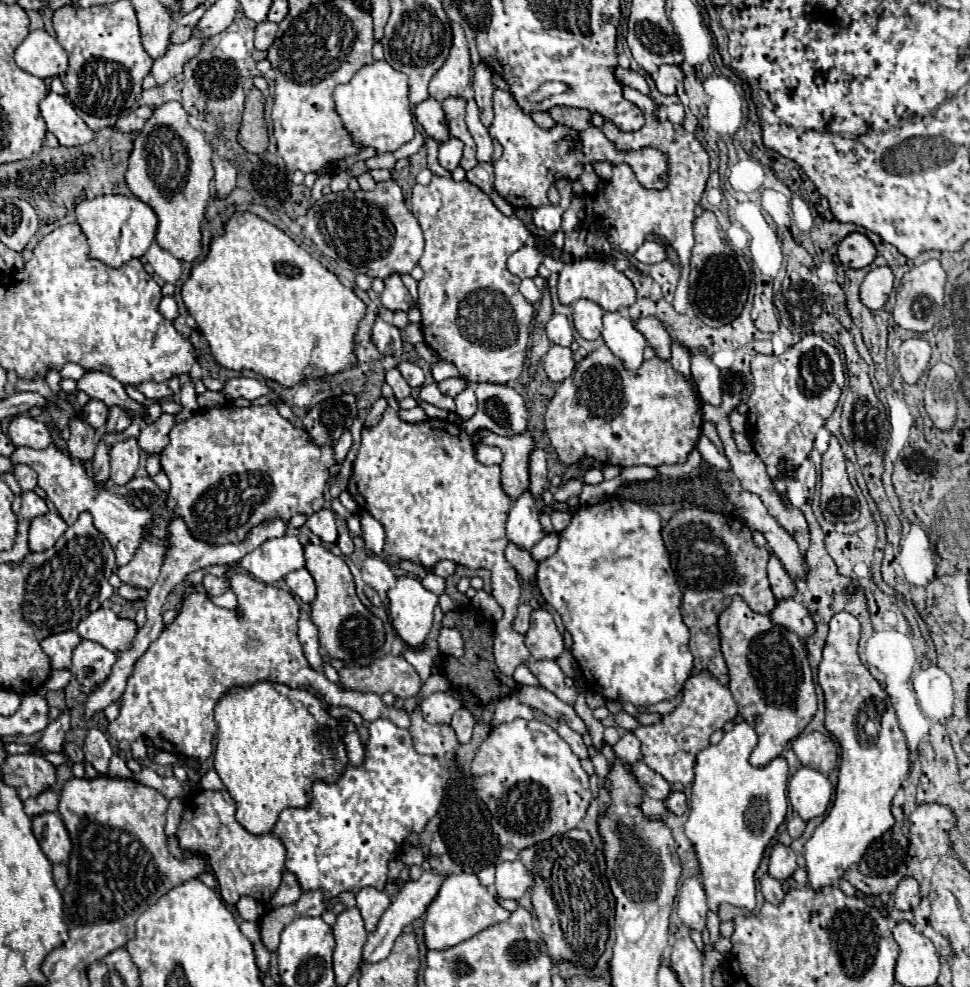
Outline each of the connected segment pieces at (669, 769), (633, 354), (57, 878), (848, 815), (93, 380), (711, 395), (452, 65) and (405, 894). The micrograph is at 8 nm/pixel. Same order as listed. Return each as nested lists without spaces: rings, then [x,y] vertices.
[[[708,670],[692,674],[684,688],[682,700],[674,712],[664,714],[660,722],[650,726],[638,726],[634,736],[642,742],[642,756],[644,762],[658,774],[662,774],[674,786],[688,786],[694,780],[694,756],[708,746],[710,734],[720,730],[726,722],[734,720],[736,716],[736,702],[718,678],[714,678]]]
[[[620,312],[604,314],[602,338],[616,358],[622,360],[626,370],[638,370],[642,366],[642,354],[646,348],[644,336],[634,328],[632,318]]]
[[[54,864],[52,866],[52,872],[54,872],[54,882],[60,890],[64,890],[64,886],[68,884],[68,868],[66,864]]]
[[[848,612],[836,614],[830,620],[830,632],[818,666],[818,684],[826,698],[826,730],[838,738],[842,762],[832,810],[804,844],[806,878],[814,892],[834,886],[852,864],[860,862],[868,844],[894,826],[890,804],[910,772],[906,736],[898,726],[886,690],[860,662],[858,640],[858,620]]]
[[[86,372],[78,380],[78,390],[86,392],[90,398],[102,400],[108,408],[118,404],[118,406],[126,408],[132,416],[138,414],[138,412],[146,412],[146,408],[136,404],[134,400],[130,400],[124,392],[124,386],[106,372]]]
[[[694,350],[690,352],[692,356],[692,380],[698,388],[698,394],[702,402],[720,406],[722,404],[722,394],[720,394],[720,370],[712,364],[712,360],[702,352]]]
[[[452,24],[452,48],[448,62],[432,76],[430,96],[442,102],[446,96],[460,96],[470,84],[470,52],[462,24]]]
[[[428,870],[428,872],[422,874],[420,880],[404,884],[404,888],[392,898],[392,904],[388,906],[388,910],[382,914],[376,932],[368,934],[368,940],[366,940],[366,946],[364,946],[364,952],[362,952],[364,960],[380,962],[380,960],[384,960],[390,954],[394,940],[402,934],[402,928],[406,924],[412,924],[416,918],[422,918],[422,912],[426,912],[426,904],[430,904],[430,900],[434,898],[434,892],[438,892],[438,884],[442,880],[444,880],[444,876],[436,874],[436,870]]]

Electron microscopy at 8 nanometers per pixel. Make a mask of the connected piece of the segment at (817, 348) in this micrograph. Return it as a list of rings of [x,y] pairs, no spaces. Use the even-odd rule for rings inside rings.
[[[810,334],[804,336],[798,344],[788,348],[780,356],[766,356],[756,354],[752,360],[752,376],[754,376],[754,392],[748,398],[748,420],[746,420],[746,434],[752,442],[752,448],[768,468],[768,476],[772,482],[786,482],[802,464],[802,460],[808,458],[816,432],[824,426],[826,418],[834,412],[840,392],[844,388],[846,376],[842,360],[834,346],[830,346],[822,336]],[[780,462],[786,462],[786,472],[780,470]]]

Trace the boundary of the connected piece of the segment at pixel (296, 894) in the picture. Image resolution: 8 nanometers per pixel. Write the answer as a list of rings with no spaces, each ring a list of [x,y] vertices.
[[[284,872],[282,874],[282,882],[280,882],[276,894],[270,900],[270,906],[272,908],[278,908],[278,906],[294,904],[300,898],[300,894],[302,894],[302,890],[300,890],[298,882],[294,880],[294,876],[290,876],[290,872]]]

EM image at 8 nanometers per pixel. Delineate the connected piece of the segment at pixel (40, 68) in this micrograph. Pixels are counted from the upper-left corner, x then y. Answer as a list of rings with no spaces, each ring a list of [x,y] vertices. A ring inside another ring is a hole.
[[[32,30],[16,48],[16,64],[32,76],[52,78],[66,72],[68,56],[46,30]]]

